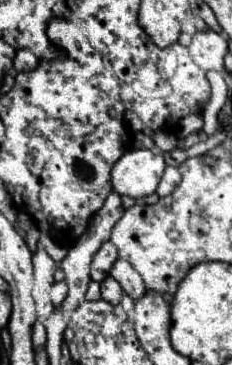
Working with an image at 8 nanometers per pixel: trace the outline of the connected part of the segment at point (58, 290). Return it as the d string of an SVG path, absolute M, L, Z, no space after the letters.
M65 281L61 283L53 283L53 287L49 289L49 295L51 295L51 301L55 307L59 307L67 295L67 287L65 287Z

